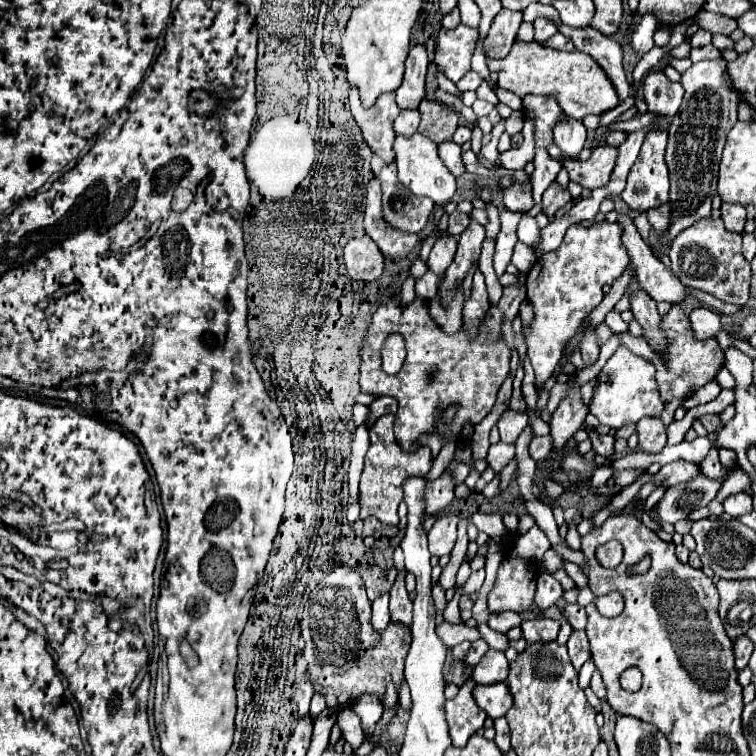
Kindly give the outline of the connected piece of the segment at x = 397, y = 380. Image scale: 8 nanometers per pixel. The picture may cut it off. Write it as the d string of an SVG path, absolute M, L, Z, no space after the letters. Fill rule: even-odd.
M399 295L387 297L383 305L375 311L365 343L361 347L361 365L359 365L359 389L369 395L389 395L397 399L395 413L395 437L403 451L417 451L423 447L421 437L425 433L437 433L443 439L443 445L449 441L463 443L461 431L469 423L475 427L491 409L497 399L497 391L503 381L509 377L509 347L503 339L489 341L489 327L485 321L479 325L479 335L469 337L465 327L455 335L441 331L441 327L431 319L427 299L415 297L411 303L403 305ZM399 333L405 339L407 357L397 375L381 373L381 347L387 335ZM431 371L433 379L423 379ZM449 405L457 405L453 421L443 419L443 411Z

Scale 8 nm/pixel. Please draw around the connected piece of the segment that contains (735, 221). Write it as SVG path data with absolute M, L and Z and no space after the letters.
M723 203L721 205L721 219L729 231L741 233L745 229L745 219L747 219L745 207L739 203L731 203L731 205Z

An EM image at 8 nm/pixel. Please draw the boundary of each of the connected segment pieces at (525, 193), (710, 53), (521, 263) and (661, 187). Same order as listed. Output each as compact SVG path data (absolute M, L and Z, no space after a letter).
M515 183L515 185L507 187L507 189L505 189L503 203L505 203L505 207L507 207L509 211L519 211L519 213L531 211L531 207L535 205L535 203L533 203L533 197L531 197L531 185Z
M705 45L705 47L699 47L699 49L691 49L691 55L689 55L689 59L695 63L697 59L717 59L717 57L721 57L721 53L713 47L713 45Z
M519 241L519 243L515 245L515 251L513 251L513 259L511 259L511 263L513 263L521 273L527 273L529 267L533 267L535 261L537 261L537 257L533 255L533 249Z
M651 131L641 147L641 153L635 161L635 165L629 171L627 177L627 185L621 193L623 201L627 203L629 209L637 211L637 213L645 213L653 207L659 207L663 203L669 201L669 173L667 173L667 165L665 165L665 147L667 147L667 131Z

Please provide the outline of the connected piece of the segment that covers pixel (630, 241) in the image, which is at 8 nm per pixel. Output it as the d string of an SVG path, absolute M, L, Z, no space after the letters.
M619 215L619 223L623 225L623 245L631 261L637 267L637 283L639 287L651 295L653 301L681 303L689 297L687 287L673 275L669 267L665 267L649 249L649 245L637 233L637 227L629 215Z

